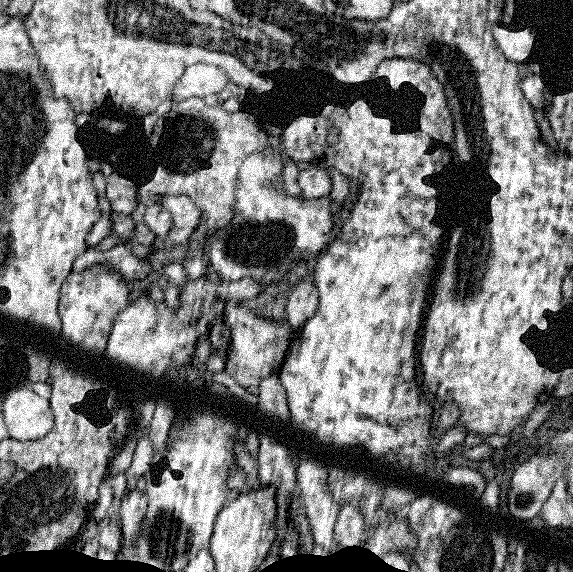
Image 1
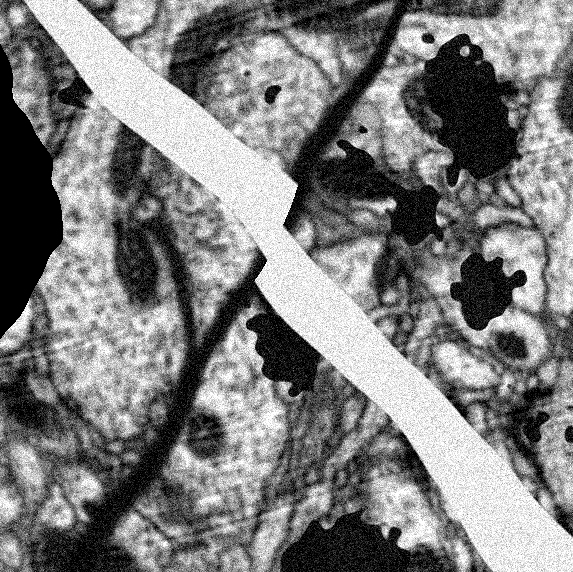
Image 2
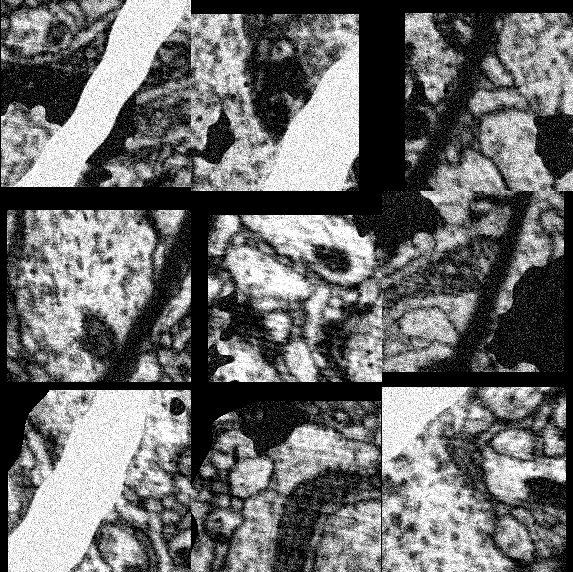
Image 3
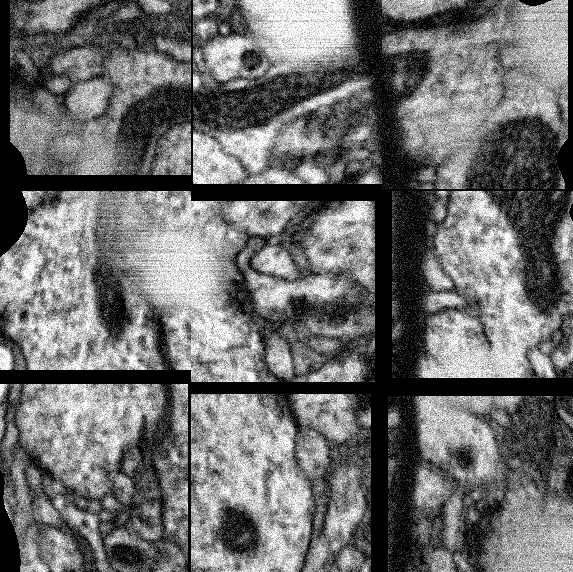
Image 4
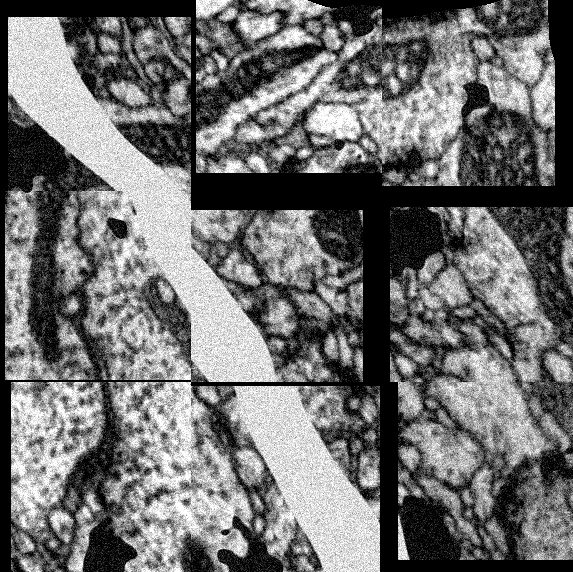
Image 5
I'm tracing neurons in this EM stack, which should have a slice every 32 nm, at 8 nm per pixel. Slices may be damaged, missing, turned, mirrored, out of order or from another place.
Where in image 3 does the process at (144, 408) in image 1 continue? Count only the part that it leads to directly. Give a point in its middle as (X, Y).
(297, 355)

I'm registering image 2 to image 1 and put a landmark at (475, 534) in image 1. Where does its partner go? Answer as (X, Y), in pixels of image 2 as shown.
(105, 563)

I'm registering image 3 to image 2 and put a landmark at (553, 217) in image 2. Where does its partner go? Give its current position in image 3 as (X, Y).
(548, 96)

